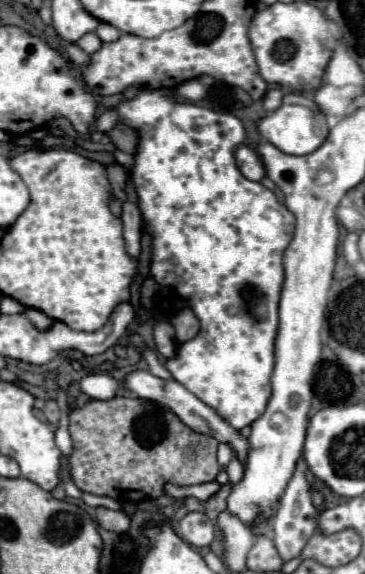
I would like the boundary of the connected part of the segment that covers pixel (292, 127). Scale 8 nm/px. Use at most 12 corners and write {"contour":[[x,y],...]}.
{"contour":[[288,93],[256,121],[268,143],[312,153],[328,137],[324,113],[304,93]]}

